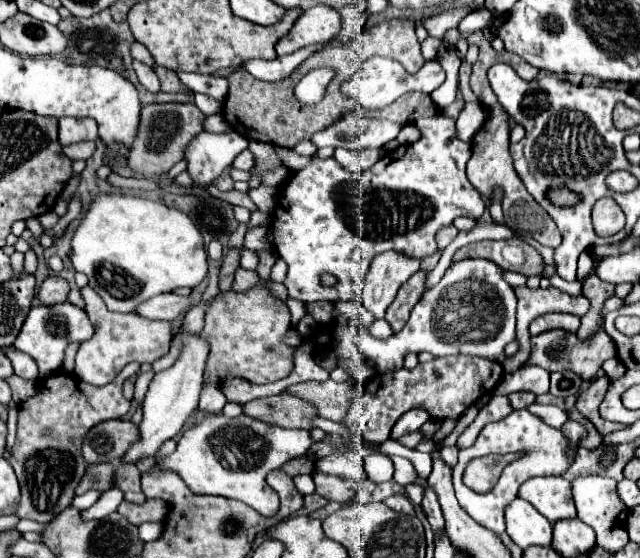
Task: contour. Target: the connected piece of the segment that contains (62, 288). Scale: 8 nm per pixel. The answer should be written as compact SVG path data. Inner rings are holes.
M48 276L40 286L40 302L42 304L56 304L68 298L70 286L62 276Z

